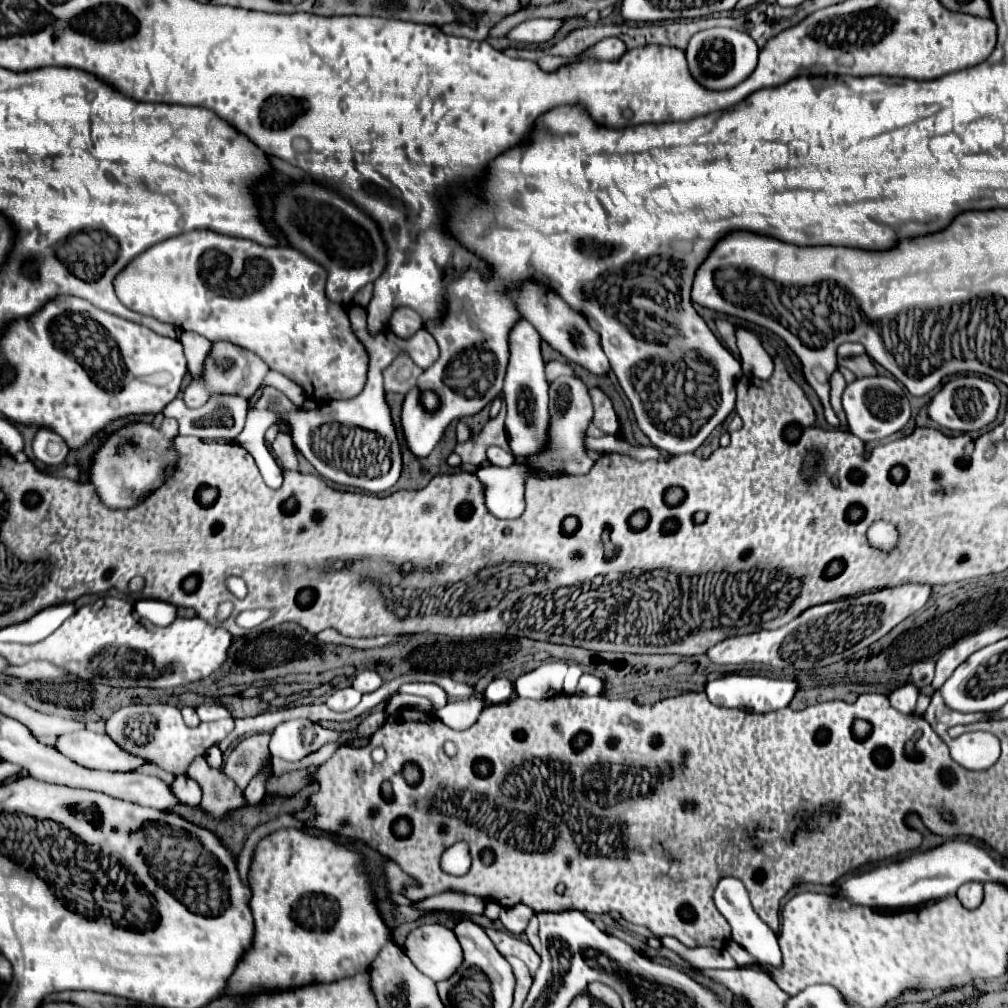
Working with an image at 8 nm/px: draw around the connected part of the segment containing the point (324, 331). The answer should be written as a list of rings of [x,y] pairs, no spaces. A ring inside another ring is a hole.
[[[190,231],[190,233],[182,233],[178,237],[166,239],[162,243],[156,243],[154,247],[146,249],[142,255],[138,255],[136,259],[132,259],[132,263],[128,263],[114,279],[114,289],[118,299],[132,311],[142,313],[142,315],[150,315],[156,317],[162,323],[170,323],[174,327],[180,327],[184,331],[194,331],[204,335],[210,341],[230,341],[234,345],[240,345],[252,353],[256,353],[272,371],[278,371],[282,375],[286,375],[288,379],[292,379],[296,385],[302,387],[306,399],[316,401],[318,405],[322,401],[336,401],[336,399],[354,399],[366,385],[366,373],[368,373],[368,351],[362,343],[358,343],[360,339],[356,337],[350,319],[348,319],[348,311],[346,307],[332,303],[326,293],[324,293],[324,285],[326,285],[326,269],[322,265],[318,265],[314,259],[306,259],[306,255],[294,247],[264,247],[258,245],[254,241],[248,239],[236,239],[236,237],[226,237],[214,231]],[[318,275],[318,281],[314,281],[312,277]]]

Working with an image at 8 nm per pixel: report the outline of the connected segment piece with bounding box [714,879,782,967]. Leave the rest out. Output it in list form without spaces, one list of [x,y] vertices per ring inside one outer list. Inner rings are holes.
[[[722,879],[714,891],[714,903],[730,924],[732,941],[744,947],[760,965],[770,965],[770,967],[782,965],[782,951],[778,945],[778,937],[754,911],[748,899],[748,891],[740,879]]]

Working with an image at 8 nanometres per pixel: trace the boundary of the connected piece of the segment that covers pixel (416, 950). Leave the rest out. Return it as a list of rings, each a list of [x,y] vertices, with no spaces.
[[[422,925],[414,929],[404,943],[404,953],[420,973],[436,983],[448,981],[464,961],[454,931],[444,925]]]

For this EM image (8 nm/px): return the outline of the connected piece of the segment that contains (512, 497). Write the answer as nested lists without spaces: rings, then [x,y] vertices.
[[[486,465],[476,471],[478,479],[486,485],[486,505],[492,515],[500,519],[516,519],[524,513],[524,477],[530,475],[530,467],[494,467]]]

